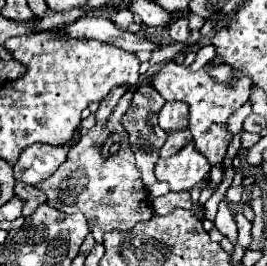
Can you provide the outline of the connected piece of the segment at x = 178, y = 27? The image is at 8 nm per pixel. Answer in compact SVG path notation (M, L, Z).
M179 19L168 28L171 39L175 42L186 43L191 30L188 27L188 19Z

